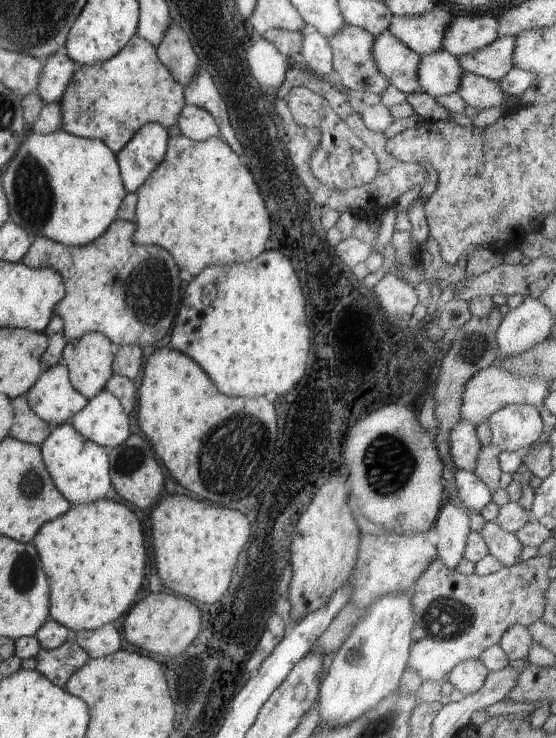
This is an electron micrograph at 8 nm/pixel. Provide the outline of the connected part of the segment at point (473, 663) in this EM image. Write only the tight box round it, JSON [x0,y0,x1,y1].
[447,659,489,695]

